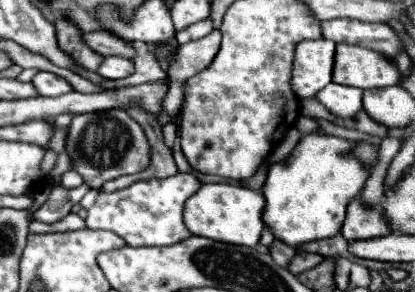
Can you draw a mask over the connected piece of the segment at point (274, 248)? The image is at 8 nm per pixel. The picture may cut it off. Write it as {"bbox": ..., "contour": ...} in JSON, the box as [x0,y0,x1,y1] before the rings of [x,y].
{"bbox":[270,239,296,267],"contour":[[[274,239],[274,243],[270,245],[270,255],[272,255],[272,259],[274,259],[278,265],[282,265],[282,267],[286,267],[288,259],[292,259],[294,253],[296,253],[296,249],[290,249],[290,245],[286,245],[286,243],[278,241],[278,239]]]}

